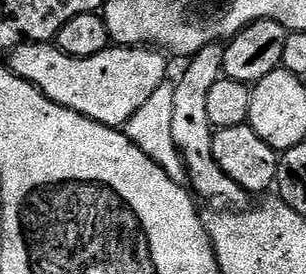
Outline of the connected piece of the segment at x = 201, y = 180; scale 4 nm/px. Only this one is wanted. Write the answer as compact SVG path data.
M217 45L204 47L188 60L185 72L173 83L175 93L175 110L171 113L171 137L181 154L181 162L185 165L187 183L193 186L192 194L198 200L206 199L213 211L244 211L250 206L250 192L245 191L215 161L213 152L214 128L207 121L207 89L222 78L221 74L222 48Z

